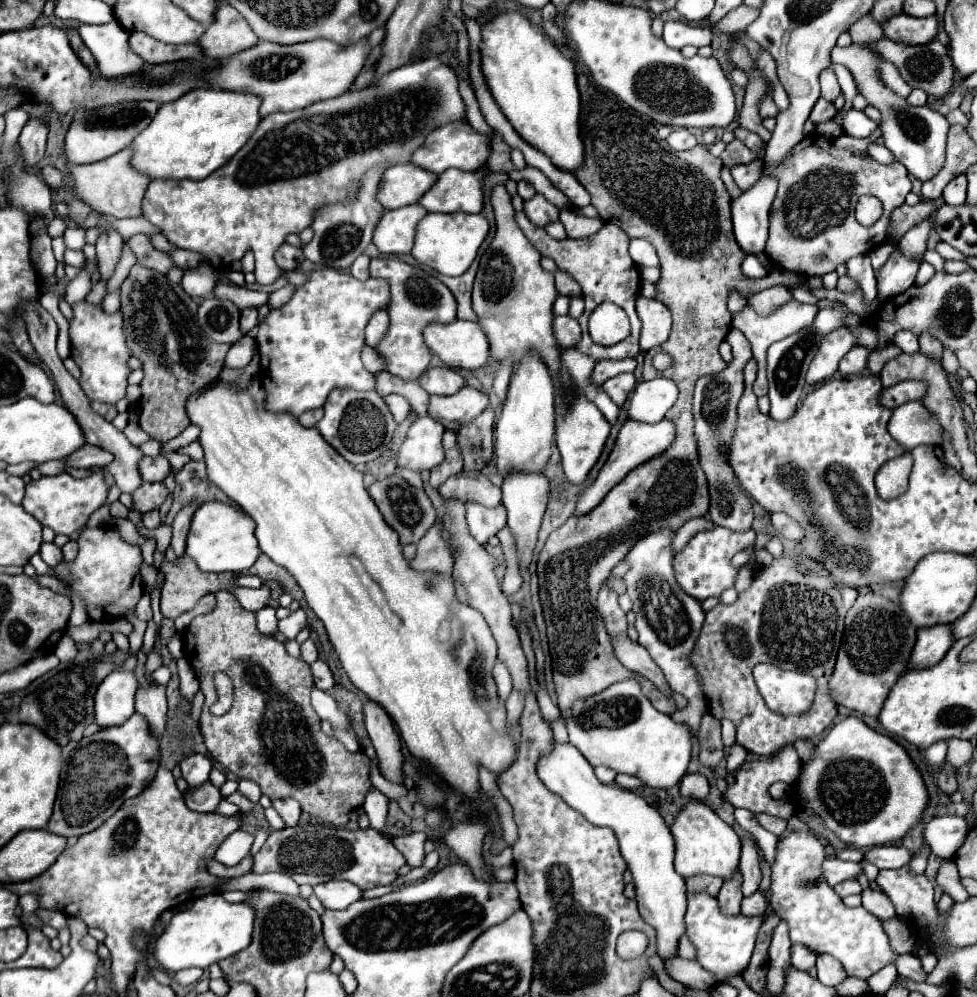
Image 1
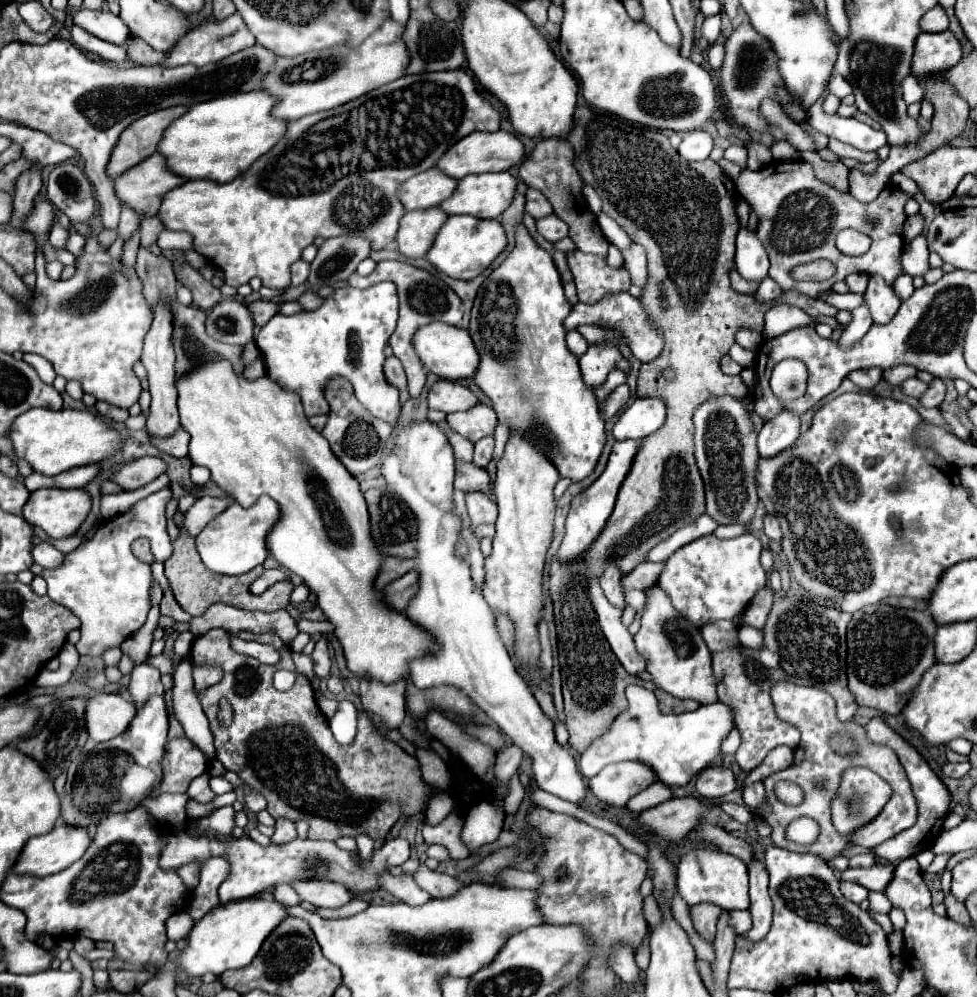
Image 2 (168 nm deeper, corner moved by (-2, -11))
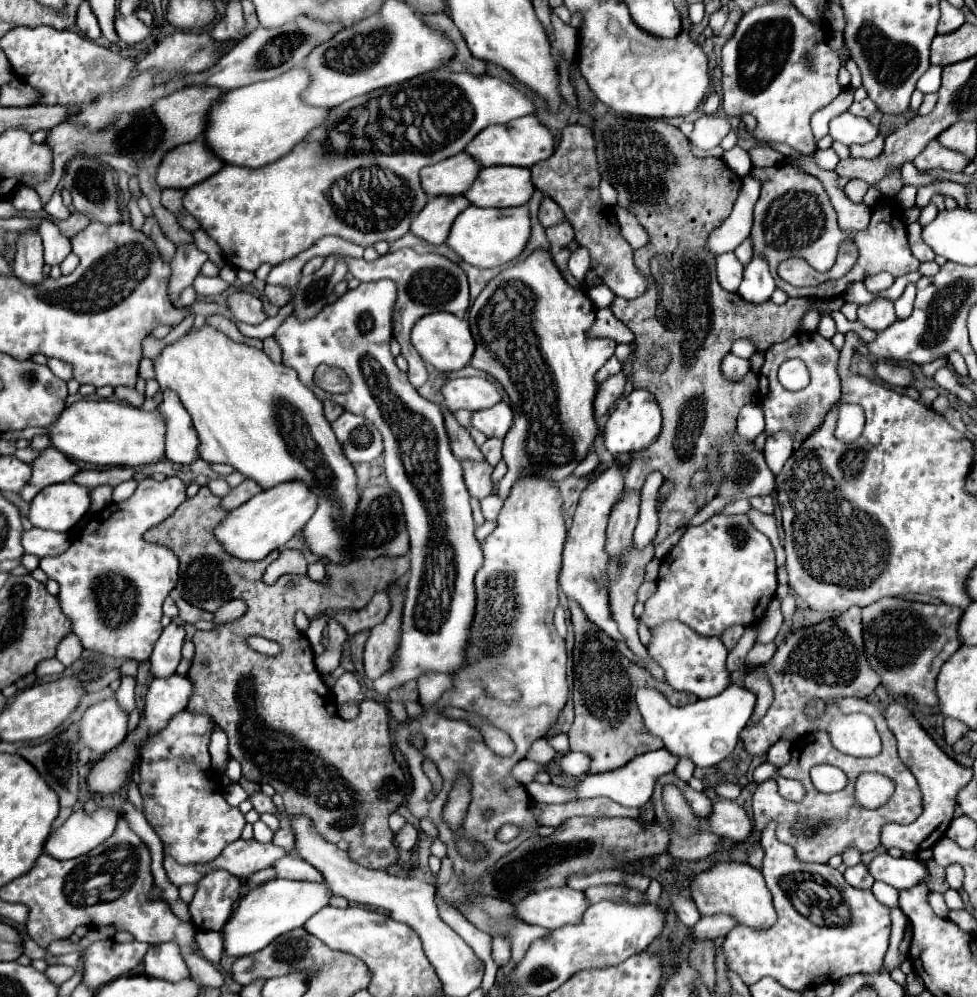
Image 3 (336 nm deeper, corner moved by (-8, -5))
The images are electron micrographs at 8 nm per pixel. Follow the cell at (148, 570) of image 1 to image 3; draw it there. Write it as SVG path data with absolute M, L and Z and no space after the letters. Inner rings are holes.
M181 597L175 599L175 603L177 603L177 607L179 607L179 619L181 619L183 623L197 623L199 619L203 619L203 621L211 621L211 619L213 619L213 613L207 613L207 611L203 611L203 609L197 609L197 607L189 605L187 601L183 601Z

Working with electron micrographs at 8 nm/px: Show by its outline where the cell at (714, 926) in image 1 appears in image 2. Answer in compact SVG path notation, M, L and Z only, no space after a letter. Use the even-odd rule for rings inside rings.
M753 859L749 865L749 897L751 905L749 911L752 915L753 925L751 931L747 931L743 937L751 941L759 941L767 935L771 927L771 897L767 893L767 871L759 859Z

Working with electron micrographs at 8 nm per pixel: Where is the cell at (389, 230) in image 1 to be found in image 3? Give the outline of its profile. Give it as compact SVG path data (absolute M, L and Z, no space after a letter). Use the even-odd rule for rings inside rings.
M463 195L455 197L431 197L427 205L413 217L411 233L429 245L445 243L455 217L469 207Z

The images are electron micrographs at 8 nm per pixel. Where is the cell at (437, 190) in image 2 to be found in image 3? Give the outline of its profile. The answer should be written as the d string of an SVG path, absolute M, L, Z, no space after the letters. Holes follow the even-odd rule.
M457 153L431 167L421 169L421 187L429 197L461 195L475 181L479 165L467 153Z

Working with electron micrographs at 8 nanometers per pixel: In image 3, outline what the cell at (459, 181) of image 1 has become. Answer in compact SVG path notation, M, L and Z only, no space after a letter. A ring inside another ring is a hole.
M497 165L481 169L463 195L477 207L519 207L529 201L533 189L527 167Z

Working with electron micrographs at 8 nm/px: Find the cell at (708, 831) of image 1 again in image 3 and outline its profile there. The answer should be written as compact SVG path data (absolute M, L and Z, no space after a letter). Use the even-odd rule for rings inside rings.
M719 861L711 865L709 869L697 873L691 881L691 897L697 903L697 909L701 915L713 915L713 913L729 913L739 923L759 929L759 927L771 927L775 923L775 909L771 903L771 893L765 885L765 879L761 871L751 869L747 863L737 861Z

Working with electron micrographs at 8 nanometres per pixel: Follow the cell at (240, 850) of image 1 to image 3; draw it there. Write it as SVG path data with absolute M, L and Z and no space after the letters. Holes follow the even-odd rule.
M215 869L207 873L195 891L189 911L193 925L201 931L217 931L225 925L231 915L233 903L239 899L241 883L225 869Z

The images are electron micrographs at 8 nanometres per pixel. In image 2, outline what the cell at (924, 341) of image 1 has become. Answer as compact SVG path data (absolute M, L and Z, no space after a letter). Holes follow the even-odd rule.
M935 379L931 383L931 387L927 389L927 393L921 397L921 405L925 405L925 407L939 407L943 397L945 397L945 383L941 379Z

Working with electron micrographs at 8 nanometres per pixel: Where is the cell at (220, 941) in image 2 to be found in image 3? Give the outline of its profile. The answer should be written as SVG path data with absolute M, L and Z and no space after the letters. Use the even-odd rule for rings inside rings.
M273 879L243 895L235 907L227 923L221 927L221 941L223 953L229 957L245 957L261 951L267 947L275 937L301 927L313 913L329 901L329 887L309 881L287 881L287 879Z

